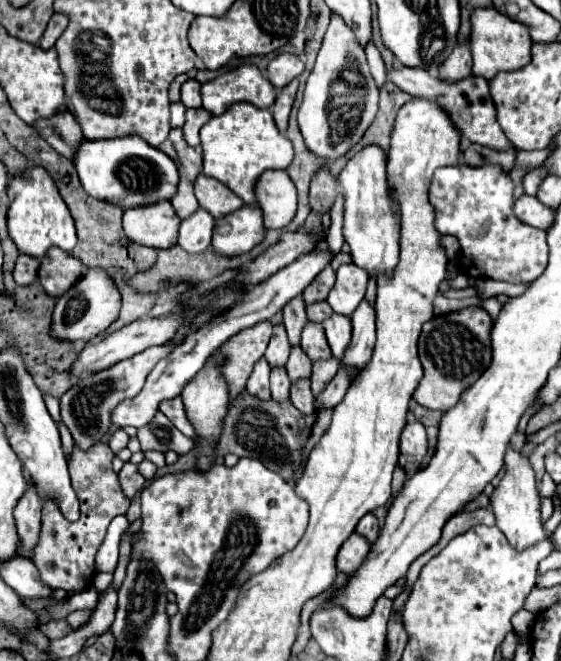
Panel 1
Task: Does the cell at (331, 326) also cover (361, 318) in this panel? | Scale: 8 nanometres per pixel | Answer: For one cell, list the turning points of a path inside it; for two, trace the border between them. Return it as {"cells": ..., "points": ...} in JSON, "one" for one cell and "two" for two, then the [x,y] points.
{"cells":"two","points":[[341,360],[343,359],[346,349],[350,346],[350,341],[352,340],[353,325],[350,317]]}

